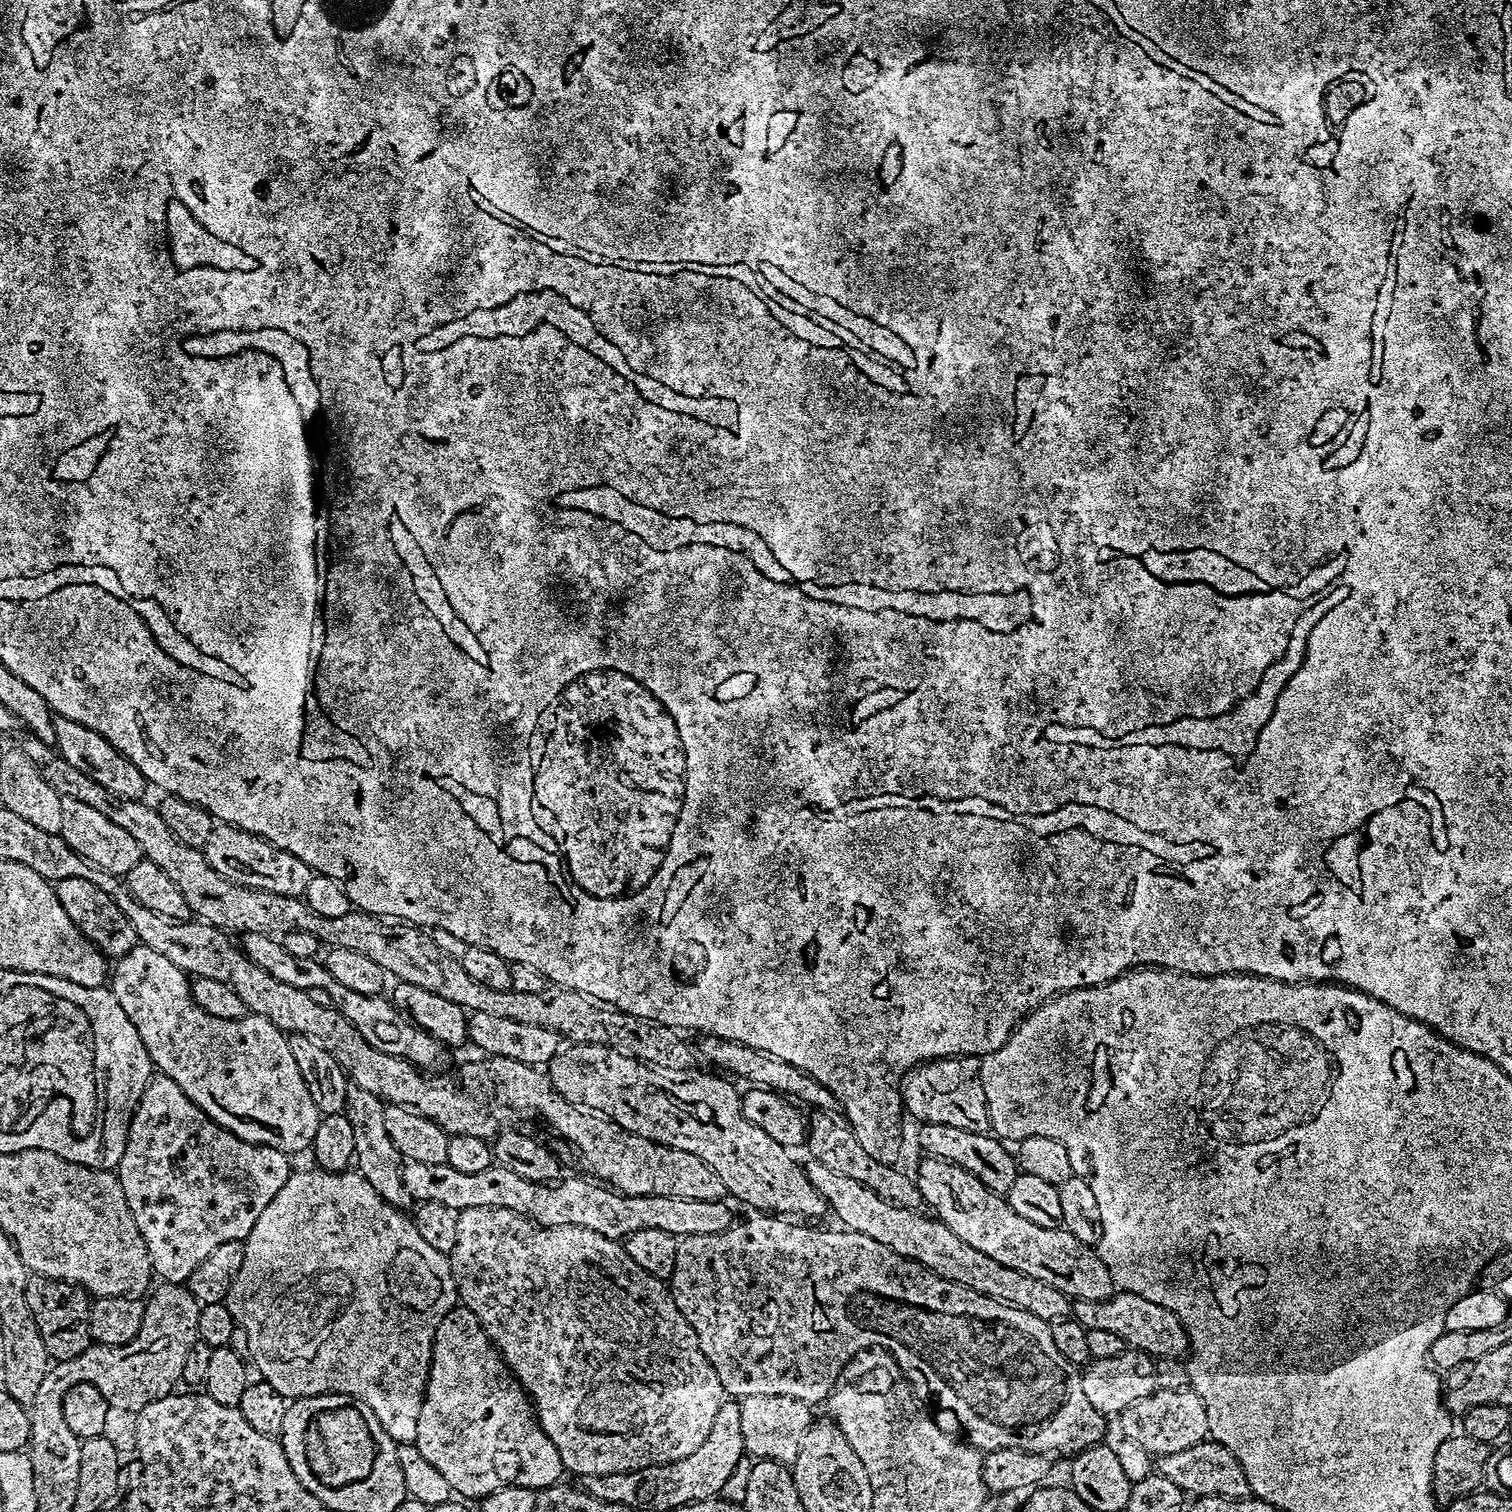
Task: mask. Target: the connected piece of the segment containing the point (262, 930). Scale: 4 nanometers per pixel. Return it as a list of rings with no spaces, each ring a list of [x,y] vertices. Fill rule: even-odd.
[[[31,734],[25,735],[22,750],[42,770],[42,774],[54,790],[64,800],[86,802],[86,806],[94,806],[101,814],[106,814],[110,822],[122,826],[126,834],[131,834],[138,842],[141,853],[150,861],[162,866],[174,881],[174,886],[182,890],[182,898],[186,898],[186,906],[190,906],[193,917],[203,923],[213,924],[229,934],[266,934],[283,937],[286,932],[306,930],[314,934],[321,945],[328,948],[355,950],[382,966],[399,982],[410,982],[414,986],[422,986],[422,990],[430,990],[433,994],[442,994],[449,1002],[462,1006],[471,1014],[495,1014],[498,1018],[511,1018],[514,1022],[526,1022],[530,1026],[546,1026],[546,1030],[554,1030],[565,1041],[572,1044],[601,1044],[607,1048],[619,1048],[622,1052],[651,1064],[653,1068],[665,1068],[671,1072],[687,1072],[697,1067],[698,1052],[683,1040],[677,1029],[657,1024],[655,1020],[646,1020],[643,1016],[635,1016],[633,1012],[623,1012],[610,1002],[602,1002],[602,998],[594,998],[594,994],[582,994],[582,990],[549,986],[538,990],[538,994],[526,994],[523,990],[490,990],[490,986],[482,986],[475,978],[466,974],[466,966],[458,957],[452,957],[438,948],[431,931],[418,924],[409,924],[399,920],[397,916],[379,916],[353,910],[340,915],[339,918],[326,918],[322,914],[314,914],[308,903],[299,896],[274,894],[270,890],[248,888],[244,884],[235,884],[230,878],[218,874],[210,862],[206,862],[203,851],[186,846],[170,826],[162,820],[159,807],[148,805],[144,800],[123,800],[114,790],[106,790],[94,778],[82,774],[71,762],[66,762],[53,745],[37,739]]]

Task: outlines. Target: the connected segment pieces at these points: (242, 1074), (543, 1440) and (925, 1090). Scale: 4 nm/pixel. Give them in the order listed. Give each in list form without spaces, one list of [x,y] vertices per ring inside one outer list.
[[[137,943],[134,950],[115,961],[110,972],[110,991],[126,1010],[126,1018],[134,1022],[148,1056],[157,1073],[174,1078],[182,1086],[182,1094],[197,1104],[218,1126],[230,1130],[238,1138],[251,1144],[270,1146],[279,1152],[295,1154],[311,1149],[318,1130],[321,1114],[302,1082],[302,1070],[290,1054],[288,1036],[266,1018],[251,1014],[241,1020],[214,1018],[202,1010],[192,997],[192,986],[187,972],[183,972],[166,954],[150,950],[150,946]]]
[[[461,1304],[452,1308],[442,1318],[436,1331],[436,1337],[432,1340],[432,1368],[428,1371],[428,1384],[424,1387],[422,1410],[418,1414],[418,1434],[415,1445],[418,1450],[422,1450],[422,1458],[426,1458],[426,1462],[433,1464],[446,1477],[446,1482],[450,1482],[453,1493],[460,1498],[472,1498],[468,1496],[483,1498],[494,1494],[494,1490],[502,1490],[506,1486],[526,1486],[539,1490],[547,1488],[549,1484],[557,1483],[563,1477],[560,1475],[565,1475],[566,1472],[554,1442],[550,1442],[548,1435],[540,1429],[540,1421],[536,1419],[534,1405],[528,1393],[520,1385],[515,1374],[509,1370],[508,1364],[504,1361],[500,1351],[496,1349],[492,1339],[482,1330],[481,1323],[478,1322],[474,1312]]]
[[[979,1055],[946,1056],[916,1065],[902,1081],[905,1113],[924,1124],[949,1124],[971,1132],[988,1132],[986,1086],[982,1084]]]

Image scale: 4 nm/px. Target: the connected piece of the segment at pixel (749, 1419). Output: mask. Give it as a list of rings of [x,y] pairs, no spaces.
[[[750,1394],[739,1401],[745,1453],[756,1460],[773,1460],[791,1466],[802,1450],[802,1438],[814,1419],[813,1405],[778,1394]]]

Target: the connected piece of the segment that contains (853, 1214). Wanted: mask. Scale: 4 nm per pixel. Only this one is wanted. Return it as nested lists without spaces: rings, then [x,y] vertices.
[[[809,1159],[806,1171],[812,1185],[827,1201],[831,1215],[836,1215],[847,1231],[866,1234],[866,1238],[882,1242],[882,1246],[894,1250],[894,1254],[915,1260],[942,1278],[983,1296],[1002,1300],[1014,1308],[1026,1310],[1046,1322],[1069,1315],[1070,1298],[1062,1290],[1046,1282],[1038,1282],[1038,1278],[1030,1278],[1018,1270],[1012,1270],[1010,1266],[1002,1266],[1002,1262],[994,1262],[994,1258],[986,1258],[982,1250],[966,1246],[966,1242],[962,1242],[962,1238],[958,1238],[958,1234],[954,1234],[954,1230],[950,1230],[950,1226],[943,1224],[935,1215],[923,1216],[923,1211],[893,1204],[879,1196],[870,1186],[856,1182],[854,1178],[846,1178],[846,1174],[838,1174],[838,1170],[832,1170],[817,1160]]]

